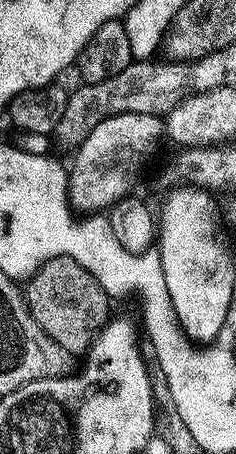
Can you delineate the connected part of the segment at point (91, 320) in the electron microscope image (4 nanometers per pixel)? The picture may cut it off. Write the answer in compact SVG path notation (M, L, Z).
M67 255L52 257L30 276L24 294L26 304L30 307L29 318L40 328L41 334L51 335L56 345L75 357L81 356L81 351L82 354L89 352L112 318L112 300L104 293L100 281L96 281L96 277L92 277L84 265Z

